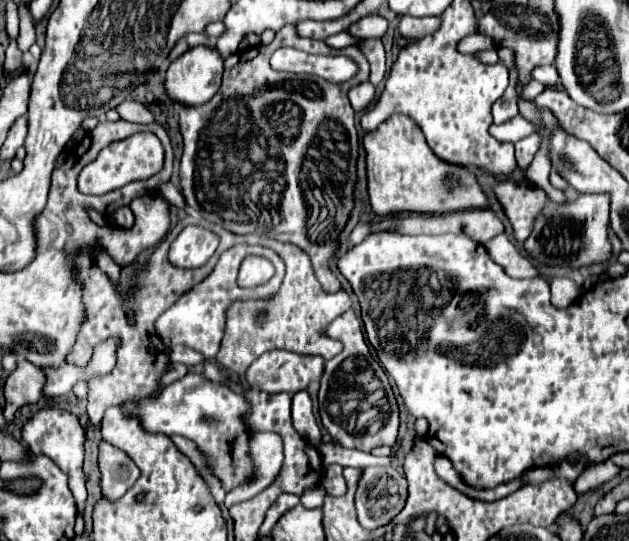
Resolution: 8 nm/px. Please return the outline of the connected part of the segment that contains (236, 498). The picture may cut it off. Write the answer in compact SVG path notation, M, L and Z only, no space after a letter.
M273 432L251 433L248 438L252 474L248 484L232 488L226 496L226 508L236 502L244 502L262 492L276 478L284 459L282 438Z

